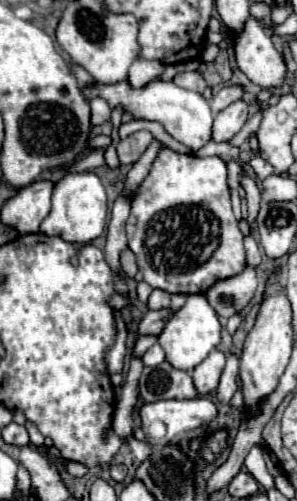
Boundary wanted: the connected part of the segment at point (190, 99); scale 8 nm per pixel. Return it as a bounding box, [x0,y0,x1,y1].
[84,80,214,152]

